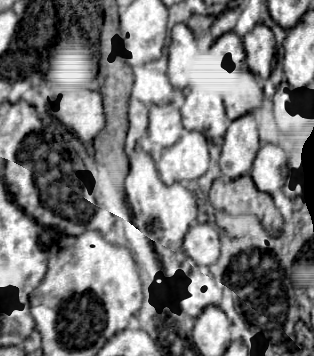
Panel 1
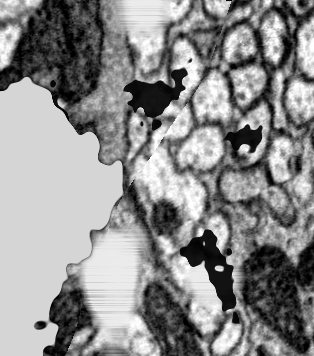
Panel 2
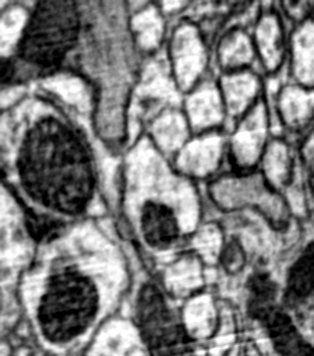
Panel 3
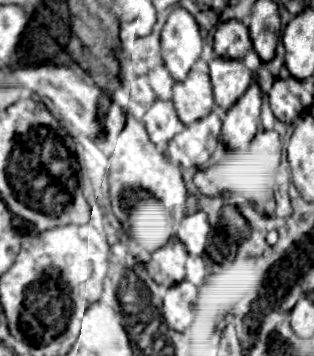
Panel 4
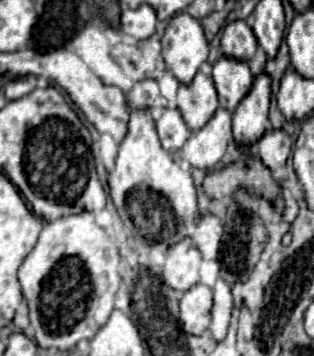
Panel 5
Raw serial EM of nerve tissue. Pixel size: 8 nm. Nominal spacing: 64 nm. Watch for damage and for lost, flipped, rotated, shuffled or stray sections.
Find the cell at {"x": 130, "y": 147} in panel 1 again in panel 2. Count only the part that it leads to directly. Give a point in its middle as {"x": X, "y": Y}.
{"x": 139, "y": 131}

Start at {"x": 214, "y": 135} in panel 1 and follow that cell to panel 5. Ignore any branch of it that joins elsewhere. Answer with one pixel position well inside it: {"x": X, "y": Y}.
{"x": 198, "y": 101}

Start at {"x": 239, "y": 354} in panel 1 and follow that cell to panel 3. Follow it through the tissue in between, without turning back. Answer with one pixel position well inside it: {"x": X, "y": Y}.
{"x": 225, "y": 336}

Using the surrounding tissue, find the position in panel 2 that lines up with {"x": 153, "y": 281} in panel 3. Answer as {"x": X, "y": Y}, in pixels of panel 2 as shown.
{"x": 157, "y": 270}

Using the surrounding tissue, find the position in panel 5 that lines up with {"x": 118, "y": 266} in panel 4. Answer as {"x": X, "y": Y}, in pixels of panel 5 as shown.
{"x": 133, "y": 276}

